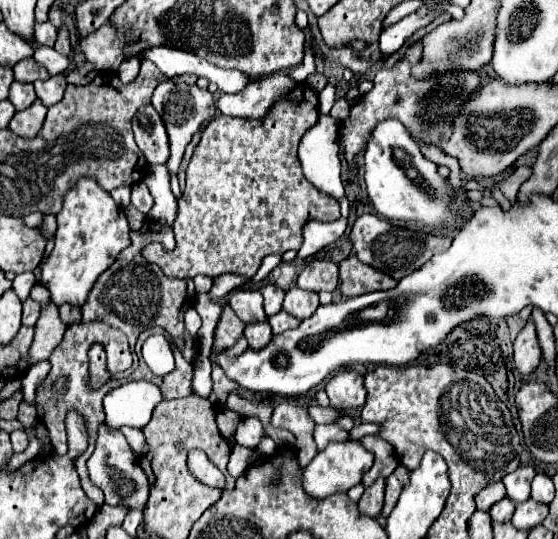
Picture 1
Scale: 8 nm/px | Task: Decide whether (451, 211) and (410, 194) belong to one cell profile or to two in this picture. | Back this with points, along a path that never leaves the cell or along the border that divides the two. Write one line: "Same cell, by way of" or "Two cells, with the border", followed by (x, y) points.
Same cell, by way of (431, 211)

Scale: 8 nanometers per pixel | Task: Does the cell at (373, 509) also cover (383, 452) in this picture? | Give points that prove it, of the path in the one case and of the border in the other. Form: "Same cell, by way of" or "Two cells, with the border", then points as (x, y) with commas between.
Two cells, with the border (365, 488), (370, 488), (370, 485), (373, 485), (375, 483), (375, 480), (385, 479)

